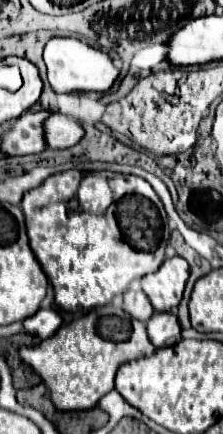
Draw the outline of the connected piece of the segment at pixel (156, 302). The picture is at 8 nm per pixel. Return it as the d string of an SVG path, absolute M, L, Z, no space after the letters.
M175 256L165 260L157 272L143 276L141 286L157 312L169 312L179 306L187 280L189 264L181 256Z

